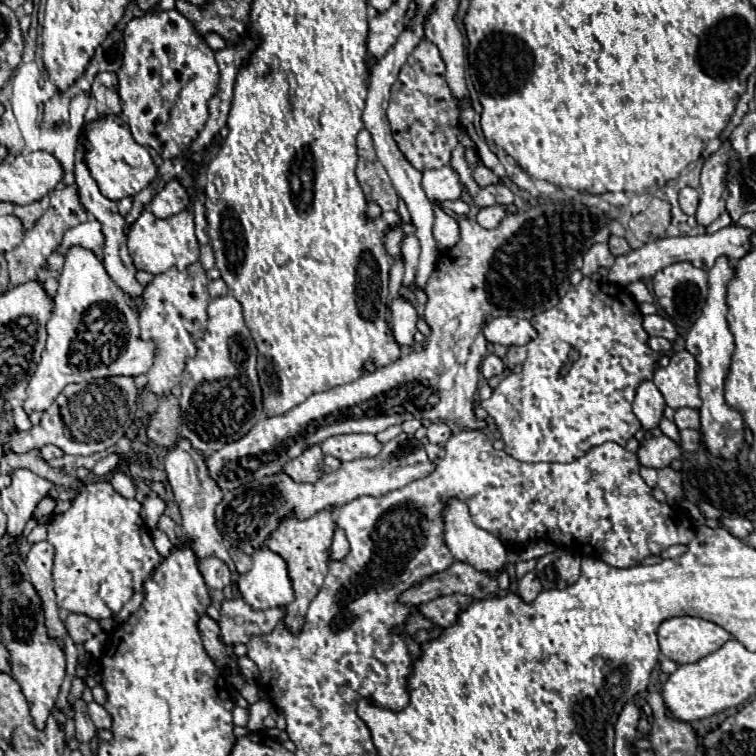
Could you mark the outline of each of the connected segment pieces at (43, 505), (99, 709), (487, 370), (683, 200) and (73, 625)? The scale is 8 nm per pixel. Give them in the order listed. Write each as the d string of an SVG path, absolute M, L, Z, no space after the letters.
M43 498L41 502L39 502L39 506L35 508L35 516L37 516L37 520L39 522L45 522L51 514L53 514L53 508L55 508L55 500L53 498Z
M91 702L89 704L89 716L97 728L111 728L111 716L103 706Z
M487 354L485 358L483 358L483 364L481 364L481 374L489 380L491 376L497 376L497 374L501 374L505 370L505 364L503 364L503 360L497 356L497 354Z
M681 188L679 190L679 206L687 216L693 216L697 212L697 204L699 204L699 192L695 188Z
M69 614L65 624L67 624L67 632L75 644L83 644L103 632L103 628L97 620L91 620L89 616L83 616L83 614Z

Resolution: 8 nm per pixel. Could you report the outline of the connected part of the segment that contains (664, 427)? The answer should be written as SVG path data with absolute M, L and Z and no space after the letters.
M663 418L663 420L661 420L661 424L659 424L659 428L661 428L661 432L663 432L667 438L671 438L673 442L677 442L677 444L679 444L679 438L681 438L681 436L679 436L679 430L675 428L675 424L673 424L671 420Z

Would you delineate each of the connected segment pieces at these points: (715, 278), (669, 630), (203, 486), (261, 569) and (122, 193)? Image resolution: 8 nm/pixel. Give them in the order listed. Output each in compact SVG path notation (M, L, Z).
M719 256L715 266L709 270L709 296L703 306L703 314L699 320L691 326L687 334L687 350L695 356L699 362L699 390L701 390L701 400L703 406L699 410L701 416L701 436L709 448L709 452L723 456L723 458L733 458L739 448L743 446L743 418L739 416L737 410L729 408L725 402L725 378L729 374L729 364L731 364L731 352L733 352L733 340L731 332L727 326L727 284L735 278L735 268L731 266L731 260L727 256Z
M691 616L665 620L659 626L657 636L661 652L677 664L699 662L731 638L731 634L721 626Z
M181 440L181 444L165 458L165 472L169 476L169 484L173 488L175 494L175 502L181 510L183 522L181 522L181 534L179 534L179 548L191 548L195 552L197 558L207 558L207 556L215 556L223 562L229 564L231 572L233 572L233 582L235 582L235 566L231 564L231 558L227 556L227 546L223 542L223 536L219 534L217 526L215 526L215 506L221 502L223 492L219 492L219 488L215 488L215 482L207 476L207 466L203 456L199 456L189 440Z
M261 548L251 556L251 560L251 570L239 574L235 582L241 598L253 610L287 606L293 600L293 588L283 558L275 556L275 552L267 548Z
M105 116L103 120L89 124L85 146L85 162L91 170L91 176L99 184L101 194L113 202L139 194L157 178L157 166L153 164L149 152L145 150L145 146L133 140L131 130L121 116Z

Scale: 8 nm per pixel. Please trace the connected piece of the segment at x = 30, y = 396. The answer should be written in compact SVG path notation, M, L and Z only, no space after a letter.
M71 248L65 254L65 266L59 278L59 290L57 290L57 296L53 298L51 320L47 322L45 350L41 354L41 362L37 364L33 378L29 380L23 410L27 414L35 410L45 412L67 384L89 382L93 378L145 374L153 364L153 354L155 354L155 344L139 340L139 324L137 324L135 310L127 304L127 296L107 276L107 270L103 268L103 264L95 258L93 252L85 248Z

